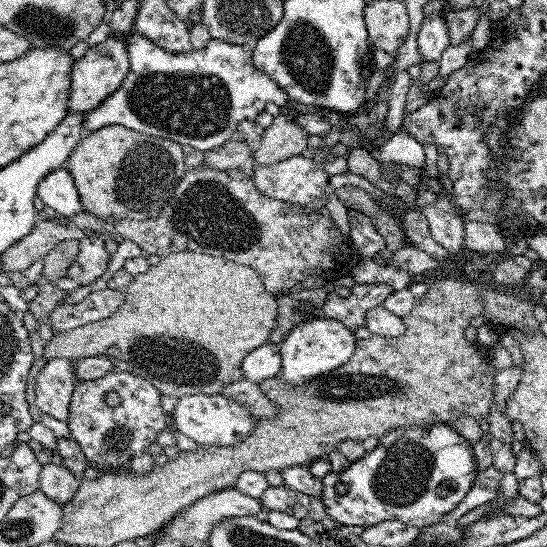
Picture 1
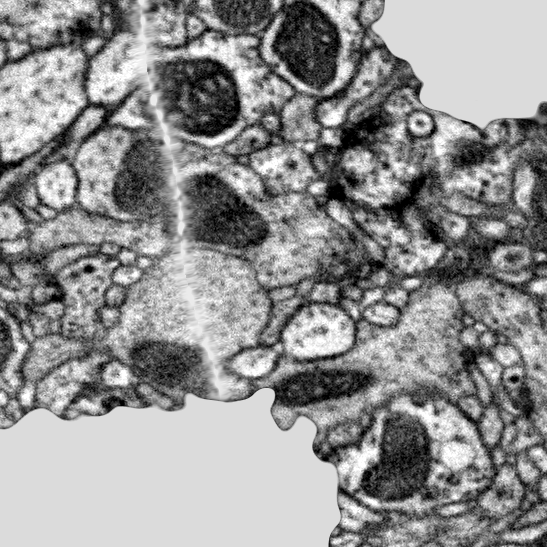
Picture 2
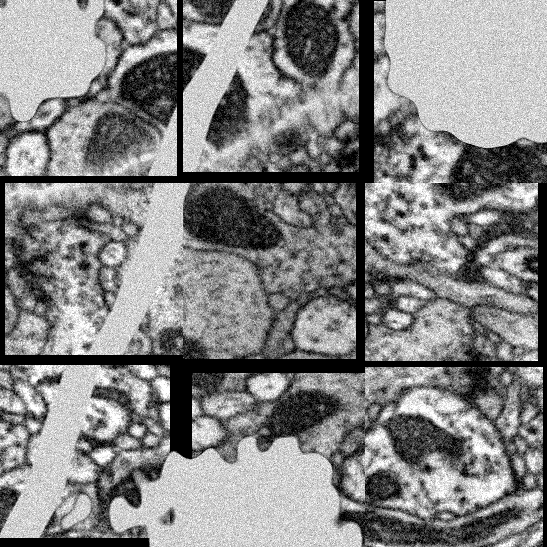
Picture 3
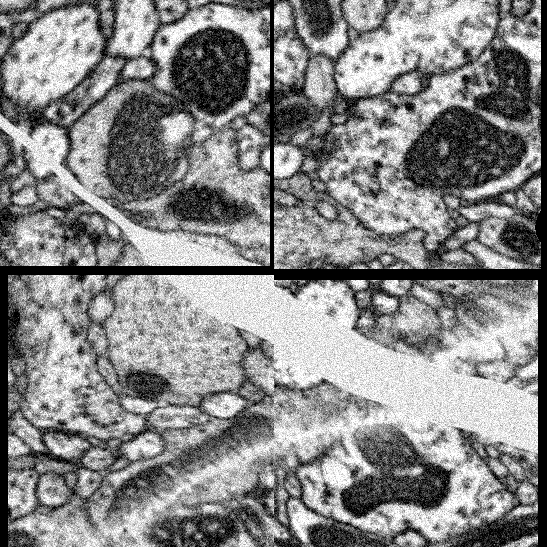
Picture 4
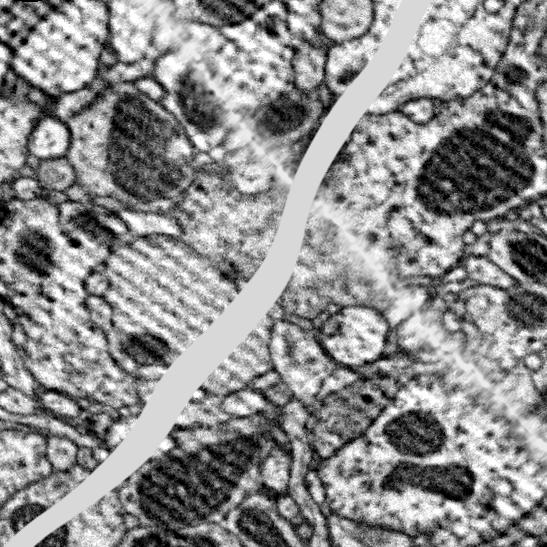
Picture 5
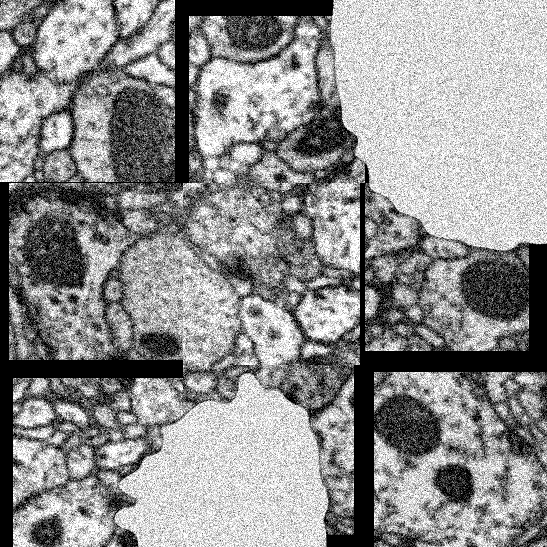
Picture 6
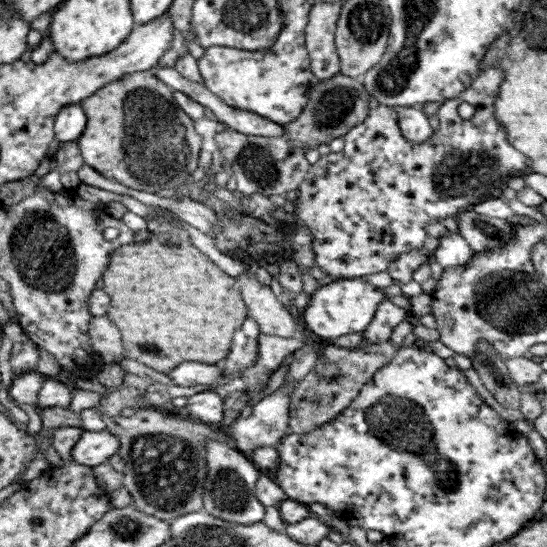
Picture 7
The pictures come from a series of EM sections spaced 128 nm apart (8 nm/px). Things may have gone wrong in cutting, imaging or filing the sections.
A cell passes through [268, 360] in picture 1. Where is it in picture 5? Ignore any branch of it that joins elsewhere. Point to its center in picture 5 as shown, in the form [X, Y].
[245, 403]

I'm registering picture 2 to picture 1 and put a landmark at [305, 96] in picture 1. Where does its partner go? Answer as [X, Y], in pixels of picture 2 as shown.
[304, 89]

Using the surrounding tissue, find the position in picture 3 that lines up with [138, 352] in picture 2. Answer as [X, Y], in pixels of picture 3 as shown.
[161, 339]

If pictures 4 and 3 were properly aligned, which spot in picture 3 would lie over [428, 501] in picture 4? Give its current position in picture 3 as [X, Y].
[448, 477]

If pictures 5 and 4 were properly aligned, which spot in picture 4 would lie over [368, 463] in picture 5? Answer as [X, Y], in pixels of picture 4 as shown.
[339, 471]

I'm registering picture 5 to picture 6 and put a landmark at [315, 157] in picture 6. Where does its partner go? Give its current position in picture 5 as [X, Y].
[291, 127]

